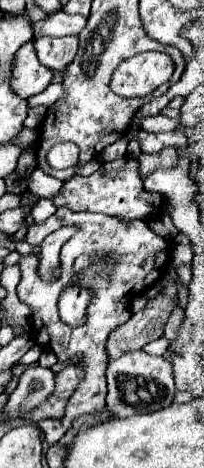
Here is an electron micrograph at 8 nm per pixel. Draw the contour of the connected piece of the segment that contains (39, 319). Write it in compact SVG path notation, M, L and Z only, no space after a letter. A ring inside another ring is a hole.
M59 208L43 224L29 226L27 242L41 244L41 240L49 232L53 232L61 226L77 226L79 230L75 232L75 236L67 242L67 246L61 252L63 274L59 280L53 280L53 282L41 280L37 274L39 262L33 256L23 256L17 262L17 266L21 270L21 282L17 286L17 296L25 304L29 304L33 310L31 334L35 336L37 344L53 350L59 362L67 362L67 360L77 358L75 364L85 368L84 380L73 392L73 396L69 398L65 416L63 418L47 418L43 422L39 422L39 428L43 430L45 440L49 444L55 444L67 432L67 428L71 426L71 422L77 416L97 412L105 406L105 396L107 396L105 372L107 360L109 360L107 338L117 326L125 324L131 318L131 312L127 312L129 296L133 302L135 294L139 296L141 292L151 288L151 284L157 282L157 278L163 276L163 272L167 268L167 254L169 254L169 244L159 234L155 234L143 220L135 220L135 224L123 224L123 220L115 220L111 216L89 214L89 212L71 212L69 208ZM83 252L99 252L99 254L111 252L111 254L117 254L117 262L111 264L111 272L103 272L103 264L95 264L95 268L91 268L91 272L99 272L99 276L95 276L95 300L91 302L91 312L87 314L87 324L79 326L79 328L71 328L71 326L63 324L63 320L57 314L57 298L59 298L59 292L71 282L73 262Z

